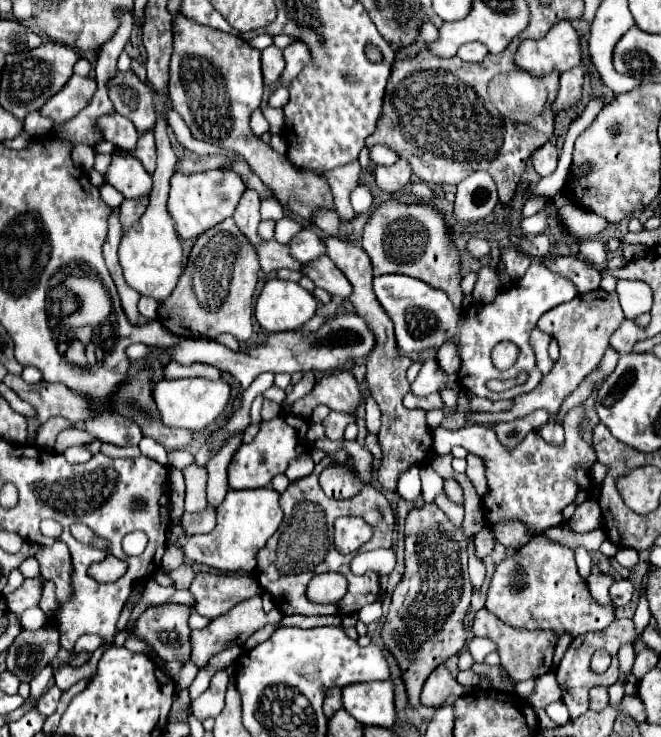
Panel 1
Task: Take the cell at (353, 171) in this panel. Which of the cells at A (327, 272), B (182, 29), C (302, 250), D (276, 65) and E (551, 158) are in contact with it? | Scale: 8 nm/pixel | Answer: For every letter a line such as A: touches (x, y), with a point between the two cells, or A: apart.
A: apart
B: touches (330, 190)
C: apart
D: apart
E: apart

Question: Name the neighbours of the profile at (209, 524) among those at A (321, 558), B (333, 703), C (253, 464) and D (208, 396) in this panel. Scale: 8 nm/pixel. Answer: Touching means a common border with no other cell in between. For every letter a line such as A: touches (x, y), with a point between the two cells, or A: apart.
A: apart
B: apart
C: apart
D: apart

